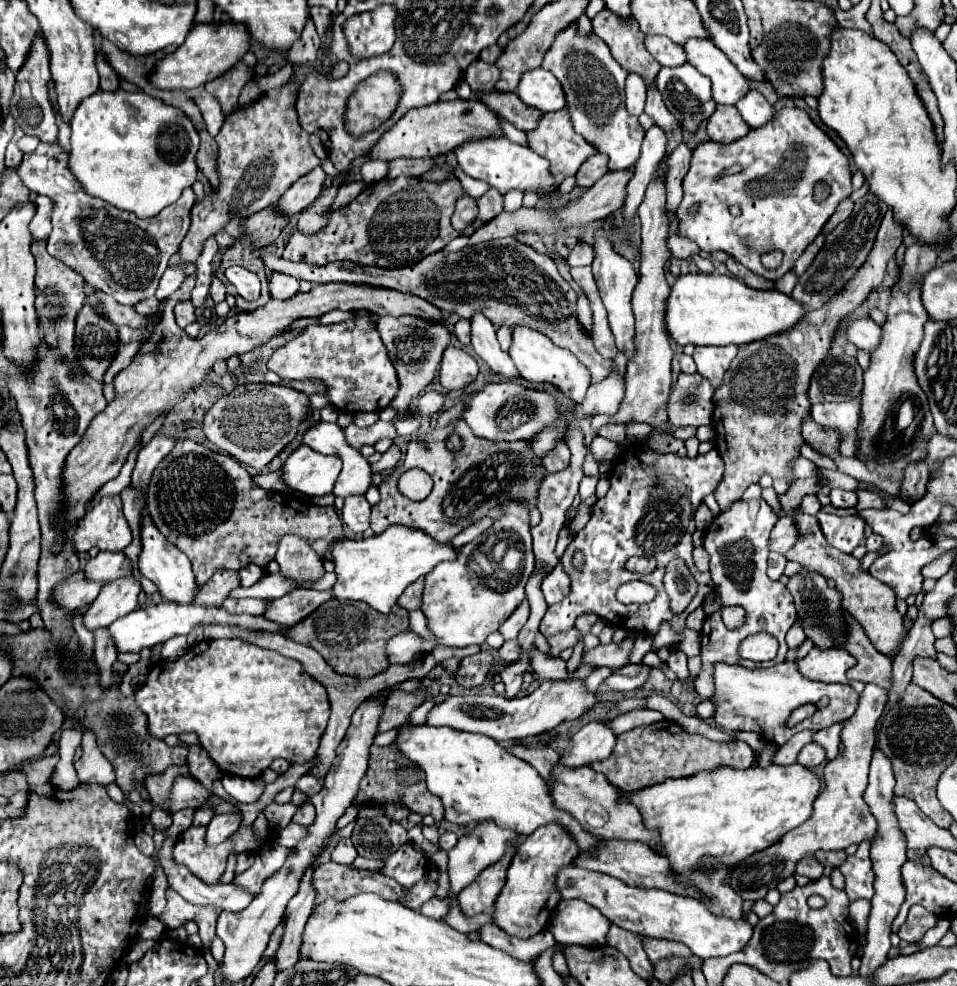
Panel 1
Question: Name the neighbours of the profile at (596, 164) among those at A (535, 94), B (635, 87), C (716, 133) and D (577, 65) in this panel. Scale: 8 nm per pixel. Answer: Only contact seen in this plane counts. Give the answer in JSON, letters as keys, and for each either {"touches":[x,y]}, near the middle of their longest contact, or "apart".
{"A":"apart","B":"apart","C":"apart","D":{"touches":[608,158]}}

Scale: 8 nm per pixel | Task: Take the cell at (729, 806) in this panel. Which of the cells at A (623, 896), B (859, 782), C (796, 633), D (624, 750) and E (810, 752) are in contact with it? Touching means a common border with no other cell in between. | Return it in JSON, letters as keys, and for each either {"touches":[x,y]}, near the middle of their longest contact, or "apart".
{"A":{"touches":[719,914]},"B":{"touches":[764,849]},"C":"apart","D":{"touches":[687,776]},"E":{"touches":[803,765]}}

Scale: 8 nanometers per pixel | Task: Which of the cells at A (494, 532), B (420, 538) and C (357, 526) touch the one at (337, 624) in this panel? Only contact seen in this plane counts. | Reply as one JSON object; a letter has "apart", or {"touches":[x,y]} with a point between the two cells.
{"A":{"touches":[386,644]},"B":{"touches":[367,604]},"C":"apart"}

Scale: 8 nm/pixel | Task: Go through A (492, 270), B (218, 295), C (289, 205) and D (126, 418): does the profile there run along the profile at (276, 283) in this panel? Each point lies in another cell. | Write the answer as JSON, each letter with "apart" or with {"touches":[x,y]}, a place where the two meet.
{"A":{"touches":[287,274]},"B":"apart","C":"apart","D":{"touches":[285,299]}}

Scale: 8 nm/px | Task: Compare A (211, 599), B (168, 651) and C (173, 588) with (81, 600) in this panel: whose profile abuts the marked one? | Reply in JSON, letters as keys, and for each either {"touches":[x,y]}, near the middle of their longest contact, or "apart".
{"A":"apart","B":"apart","C":"apart"}

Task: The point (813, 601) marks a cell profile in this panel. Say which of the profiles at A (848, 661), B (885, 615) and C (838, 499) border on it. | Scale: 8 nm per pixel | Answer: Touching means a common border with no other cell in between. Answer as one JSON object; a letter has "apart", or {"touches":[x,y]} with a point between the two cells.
{"A":{"touches":[828,648]},"B":{"touches":[815,571]},"C":"apart"}

